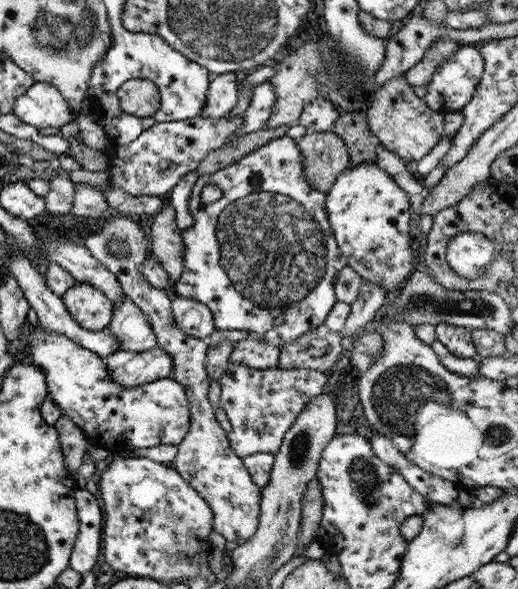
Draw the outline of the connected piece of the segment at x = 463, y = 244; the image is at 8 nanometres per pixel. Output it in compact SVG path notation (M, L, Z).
M460 233L449 240L445 260L463 278L474 278L501 254L496 242L477 233Z

